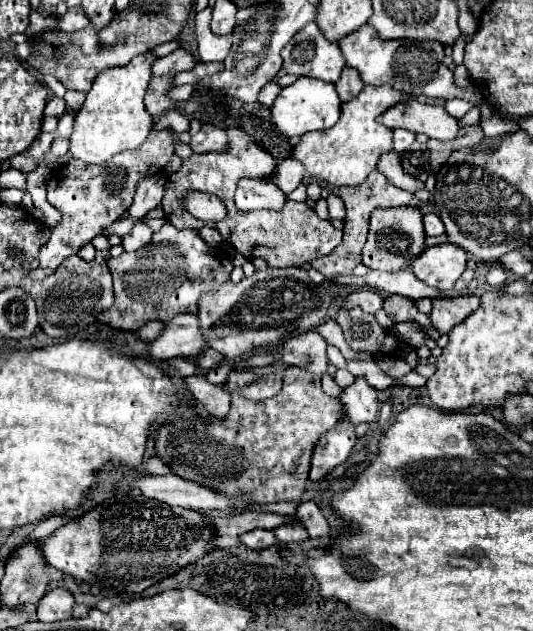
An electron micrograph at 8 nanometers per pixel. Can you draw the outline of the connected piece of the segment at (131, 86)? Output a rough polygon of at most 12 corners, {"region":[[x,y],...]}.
{"region":[[153,54],[95,78],[69,152],[107,164],[139,148]]}

